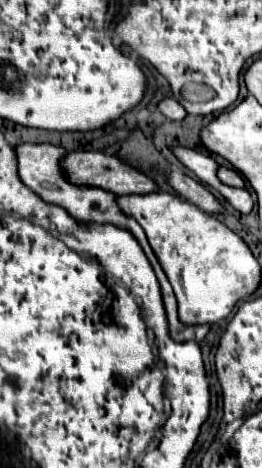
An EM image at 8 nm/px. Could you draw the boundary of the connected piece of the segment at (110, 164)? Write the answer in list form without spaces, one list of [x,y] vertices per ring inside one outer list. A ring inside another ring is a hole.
[[[75,151],[69,153],[63,159],[63,167],[69,175],[69,179],[73,183],[79,185],[93,185],[93,187],[103,187],[107,191],[113,191],[117,195],[129,195],[129,193],[153,193],[159,189],[159,185],[147,177],[143,171],[139,171],[137,167],[131,167],[129,163],[125,163],[121,157],[117,155],[105,155],[105,153],[85,153],[85,151]]]

